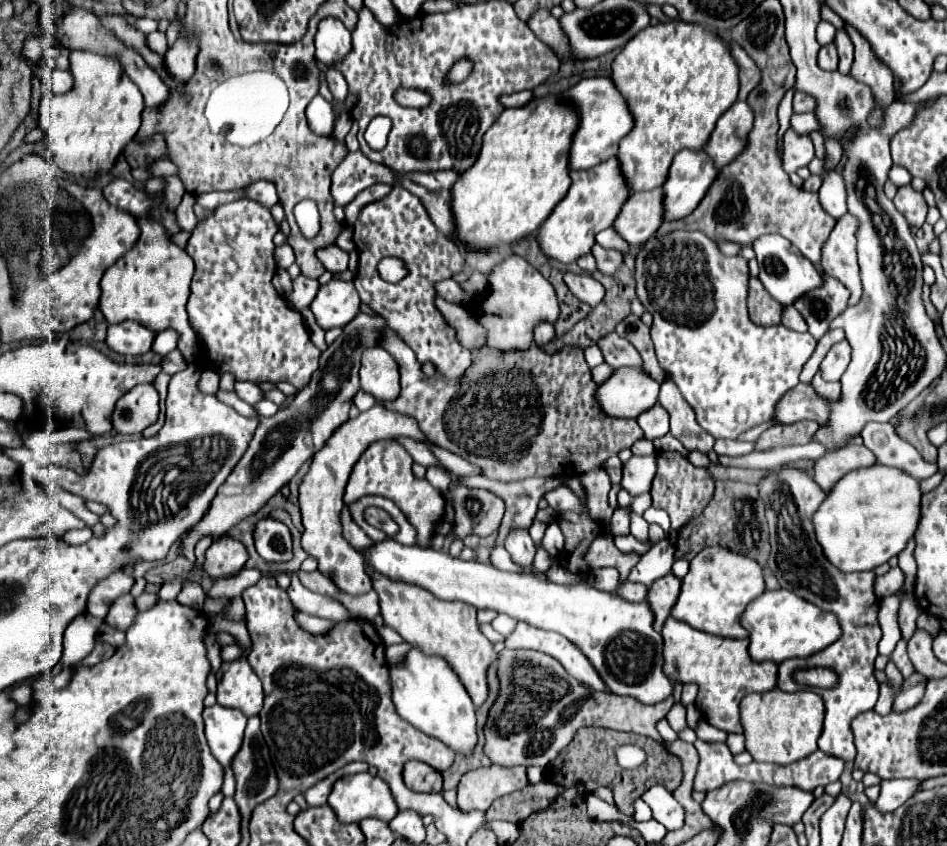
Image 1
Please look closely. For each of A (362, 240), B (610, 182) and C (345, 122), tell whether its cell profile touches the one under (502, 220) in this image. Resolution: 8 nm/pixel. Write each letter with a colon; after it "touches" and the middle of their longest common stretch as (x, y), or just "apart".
A: touches (454, 241)
B: touches (557, 202)
C: apart

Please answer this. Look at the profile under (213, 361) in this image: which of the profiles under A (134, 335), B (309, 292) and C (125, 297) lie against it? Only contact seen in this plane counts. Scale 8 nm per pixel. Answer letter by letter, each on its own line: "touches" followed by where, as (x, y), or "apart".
A: apart
B: touches (292, 306)
C: touches (188, 299)

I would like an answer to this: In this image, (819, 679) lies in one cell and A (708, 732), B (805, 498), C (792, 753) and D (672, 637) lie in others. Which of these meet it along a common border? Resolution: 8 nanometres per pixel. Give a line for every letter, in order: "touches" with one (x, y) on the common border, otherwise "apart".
A: apart
B: touches (817, 666)
C: touches (807, 687)
D: apart

